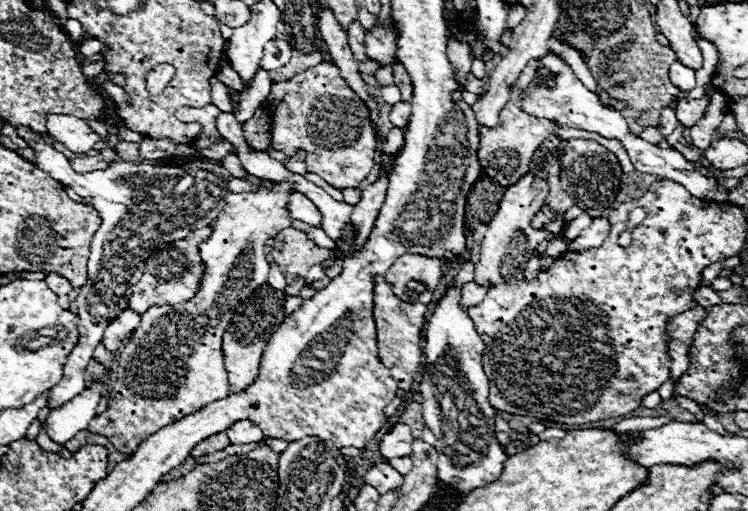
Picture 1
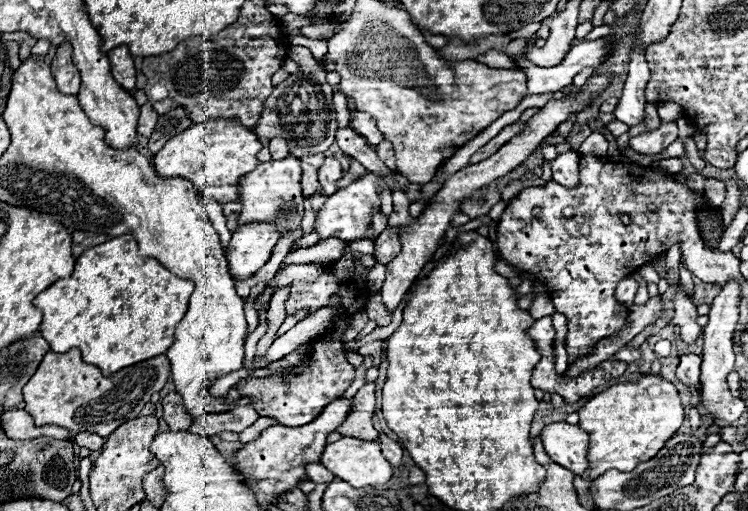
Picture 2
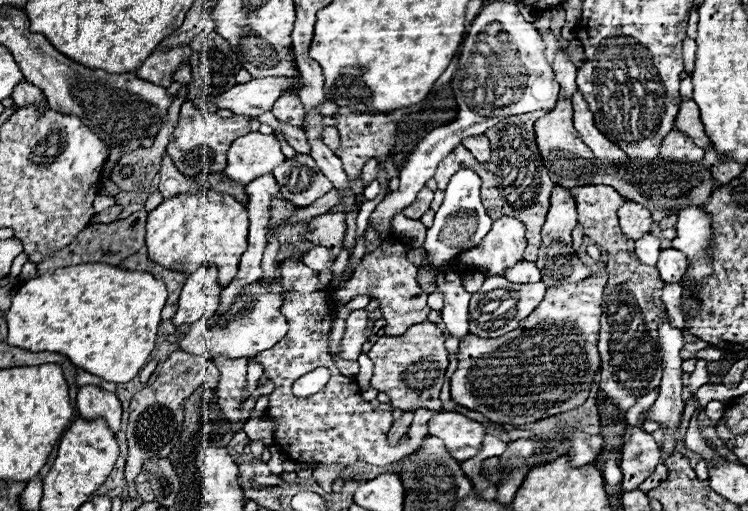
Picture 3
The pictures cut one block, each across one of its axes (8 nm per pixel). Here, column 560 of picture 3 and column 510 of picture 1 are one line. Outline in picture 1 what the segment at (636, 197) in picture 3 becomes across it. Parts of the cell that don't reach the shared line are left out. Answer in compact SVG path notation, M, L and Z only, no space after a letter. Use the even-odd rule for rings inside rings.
M531 59L521 72L511 93L511 100L504 106L504 110L502 110L502 114L500 114L500 124L498 124L494 130L488 130L488 128L480 126L480 148L478 148L478 158L480 158L480 166L484 166L486 174L488 174L490 178L494 178L496 182L500 182L504 188L516 184L516 182L528 172L534 150L544 142L544 138L546 138L548 134L556 134L562 140L569 140L572 138L598 140L602 146L610 148L610 150L618 156L622 170L624 170L626 174L632 174L636 168L632 166L632 162L630 162L630 158L628 158L628 154L626 154L626 150L622 148L620 142L602 138L602 136L596 133L558 125L554 122L550 122L550 120L538 120L538 118L534 118L534 116L522 112L521 92L534 77L536 61L537 59Z

